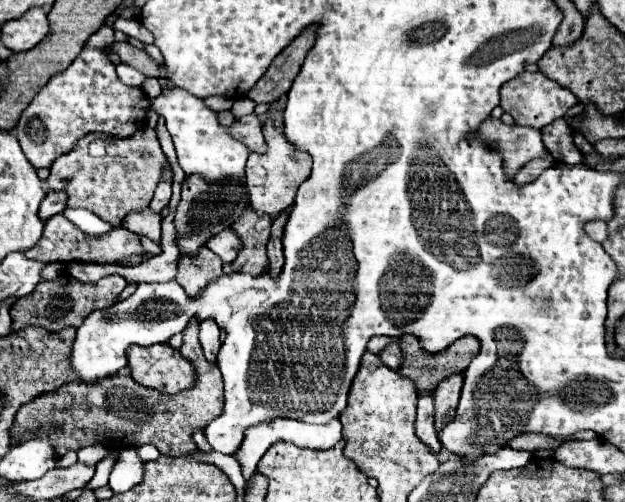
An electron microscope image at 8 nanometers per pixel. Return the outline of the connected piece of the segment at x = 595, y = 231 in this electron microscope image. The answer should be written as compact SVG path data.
M590 220L590 222L584 224L584 230L596 242L602 242L602 240L608 238L608 228L606 228L606 222L604 220L596 220L596 222Z

